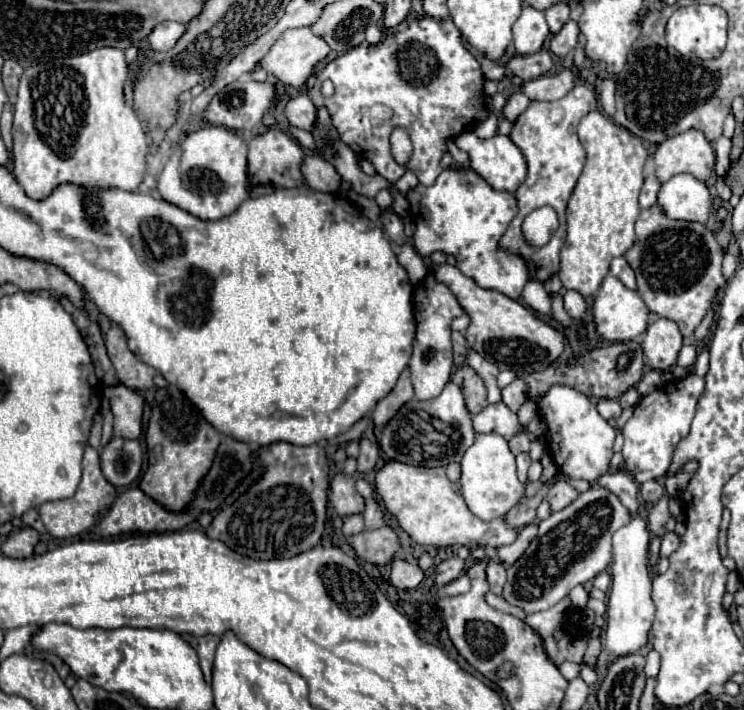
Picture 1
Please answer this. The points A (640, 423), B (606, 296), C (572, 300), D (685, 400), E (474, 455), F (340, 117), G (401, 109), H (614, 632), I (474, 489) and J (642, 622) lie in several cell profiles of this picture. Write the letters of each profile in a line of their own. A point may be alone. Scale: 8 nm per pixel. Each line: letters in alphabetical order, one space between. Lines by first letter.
A D
B
C
E I
F G
H J

